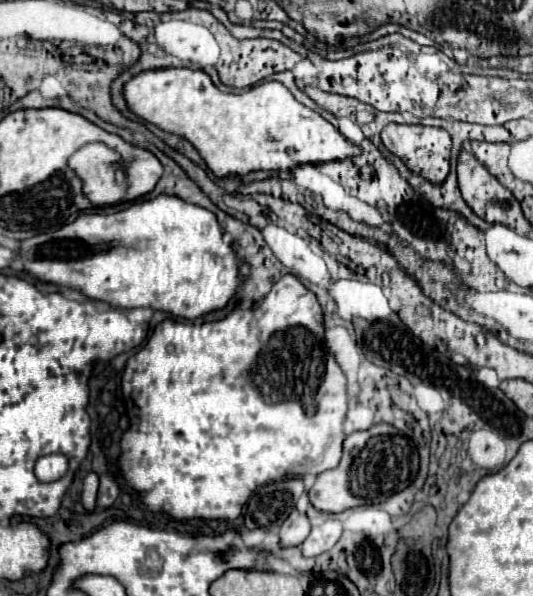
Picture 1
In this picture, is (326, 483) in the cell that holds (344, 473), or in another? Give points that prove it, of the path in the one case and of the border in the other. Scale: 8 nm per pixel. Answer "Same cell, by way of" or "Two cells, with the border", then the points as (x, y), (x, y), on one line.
Same cell, by way of (334, 476)

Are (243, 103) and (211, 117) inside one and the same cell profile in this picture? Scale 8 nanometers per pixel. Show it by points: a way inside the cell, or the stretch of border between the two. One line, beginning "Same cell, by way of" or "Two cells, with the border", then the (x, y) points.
Same cell, by way of (227, 105)

